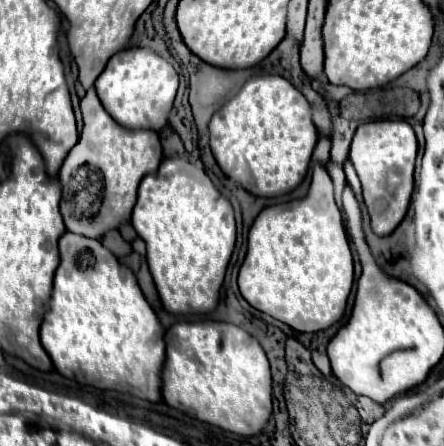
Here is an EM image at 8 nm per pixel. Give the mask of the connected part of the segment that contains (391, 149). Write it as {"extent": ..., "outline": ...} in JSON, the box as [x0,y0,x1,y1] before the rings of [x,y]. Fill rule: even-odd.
{"extent":[350,120,416,236],"outline":[[[376,120],[360,124],[350,146],[350,162],[362,182],[364,202],[370,214],[372,232],[378,236],[388,236],[394,228],[402,222],[412,194],[412,174],[414,174],[414,160],[416,160],[416,134],[406,120]],[[388,170],[396,170],[402,174],[402,184],[396,190],[388,190],[386,174]]]}

